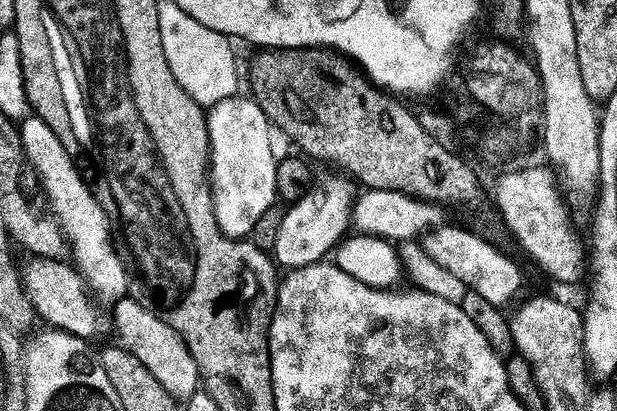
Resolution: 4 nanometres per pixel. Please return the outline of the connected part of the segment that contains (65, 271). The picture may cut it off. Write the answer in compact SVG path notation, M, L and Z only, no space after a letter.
M32 258L28 261L28 269L23 269L24 288L28 292L41 321L48 323L53 329L68 332L83 340L92 342L100 332L100 312L83 276L71 263L64 260L43 260Z

